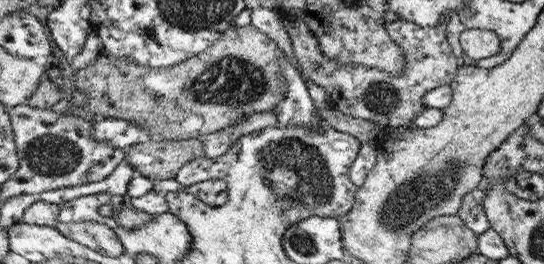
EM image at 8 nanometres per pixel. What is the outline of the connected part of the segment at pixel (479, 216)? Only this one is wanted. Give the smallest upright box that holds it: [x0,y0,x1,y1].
[457,186,491,235]

